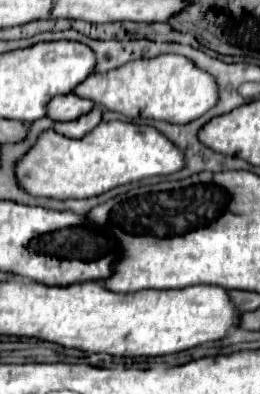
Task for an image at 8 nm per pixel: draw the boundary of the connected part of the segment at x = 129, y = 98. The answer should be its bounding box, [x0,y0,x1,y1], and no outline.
[72,54,218,124]

